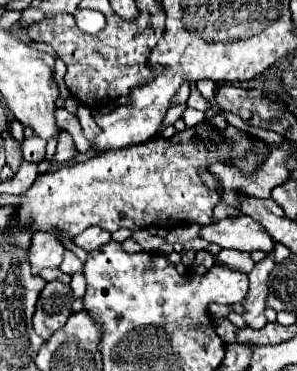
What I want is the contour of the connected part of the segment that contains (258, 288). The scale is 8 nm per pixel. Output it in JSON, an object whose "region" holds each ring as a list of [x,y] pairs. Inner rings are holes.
{"region":[[[266,256],[248,274],[248,278],[250,278],[250,290],[246,294],[244,314],[242,314],[242,318],[244,318],[244,322],[246,322],[248,328],[258,330],[258,328],[264,328],[264,324],[266,324],[266,318],[264,318],[266,296],[268,296],[266,280],[268,280],[268,272],[272,272],[272,268],[274,268],[274,258]]]}

